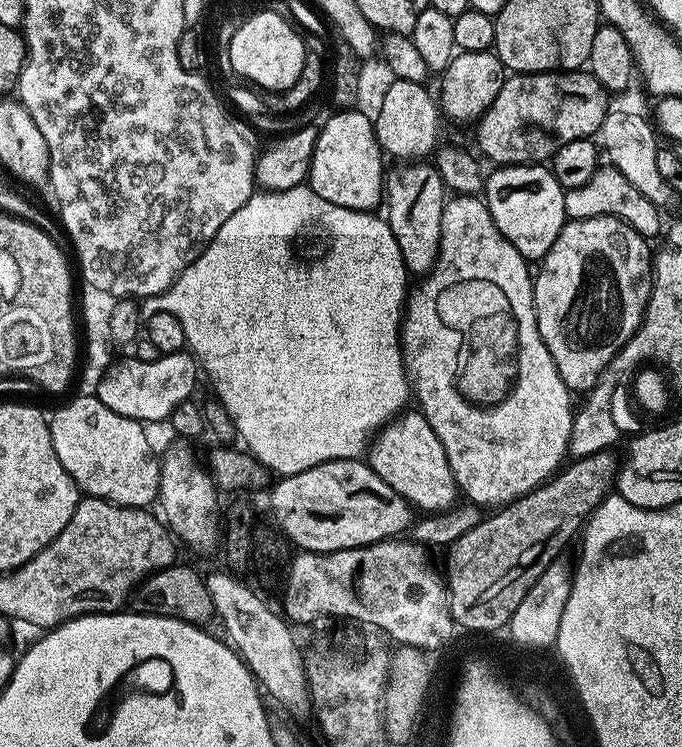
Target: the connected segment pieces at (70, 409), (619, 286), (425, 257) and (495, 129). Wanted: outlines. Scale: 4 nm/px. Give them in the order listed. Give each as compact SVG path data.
M77 395L77 400L64 404L56 413L51 413L48 429L54 442L54 454L58 454L58 462L70 474L70 478L89 497L111 501L114 504L130 508L147 509L157 503L160 495L161 457L156 456L148 436L144 433L145 425L138 420L131 420L122 414L114 414L110 406L102 406L102 402L93 396Z
M616 216L568 220L554 246L550 246L544 259L539 261L540 273L535 273L532 285L538 334L542 334L542 342L546 342L546 350L550 350L550 358L554 358L562 382L573 393L584 394L591 390L604 373L604 367L644 323L654 279L654 256L648 253L648 244L645 237Z
M414 162L404 164L387 173L386 176L386 219L394 238L404 256L404 264L409 273L426 274L436 260L436 251L440 248L442 214L446 203L446 185L435 163Z
M587 70L521 72L505 79L498 98L480 117L480 148L496 166L547 161L566 142L592 138L608 116L609 93Z

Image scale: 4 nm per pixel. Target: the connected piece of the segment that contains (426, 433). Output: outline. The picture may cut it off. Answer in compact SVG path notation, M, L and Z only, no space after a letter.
M418 410L412 412L405 411L405 416L397 415L395 418L389 419L375 433L376 441L371 444L366 452L366 462L374 470L374 474L378 474L378 478L382 478L382 482L386 482L398 494L402 494L402 498L406 498L411 505L424 506L428 510L448 510L457 503L458 489L456 479L450 470L450 462L446 458L446 450L442 450L442 442L438 442L438 434L434 434L434 430L430 430L430 422L426 422L424 415Z

